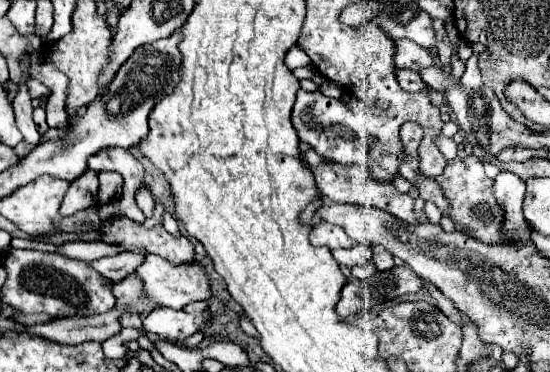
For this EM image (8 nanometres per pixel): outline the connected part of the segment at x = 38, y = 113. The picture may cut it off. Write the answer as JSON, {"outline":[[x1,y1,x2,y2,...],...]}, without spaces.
{"outline":[[40,97,41,104,39,107,34,108,33,111,33,120,35,122,35,125,38,129,38,132,43,135,48,129,48,125,46,123,46,112,45,112,45,107,46,107,46,98]]}

